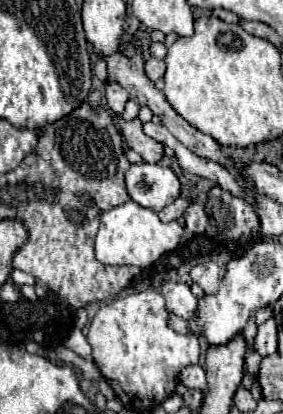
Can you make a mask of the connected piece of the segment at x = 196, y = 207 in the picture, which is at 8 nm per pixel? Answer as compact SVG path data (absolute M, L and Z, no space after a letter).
M191 202L189 208L185 210L185 226L187 230L191 230L193 234L203 234L207 224L209 224L209 218L207 218L207 212L203 208L201 202Z

